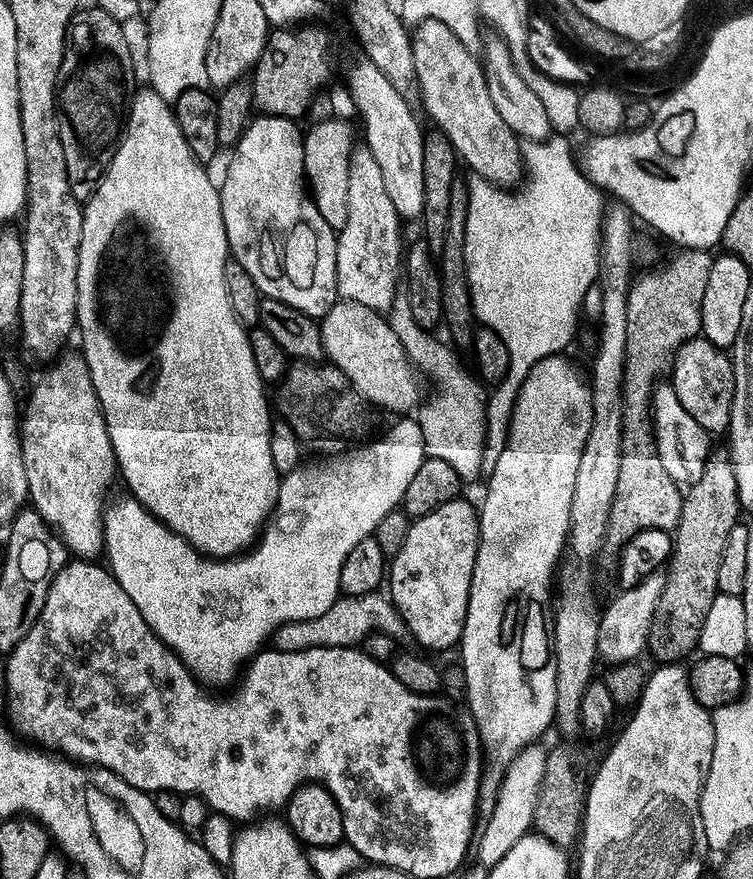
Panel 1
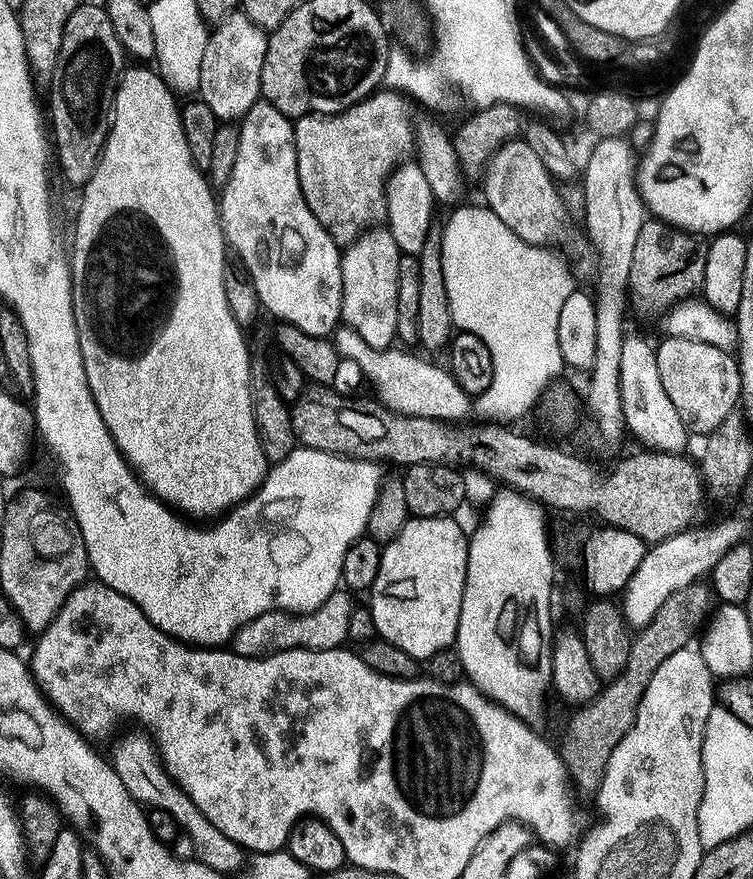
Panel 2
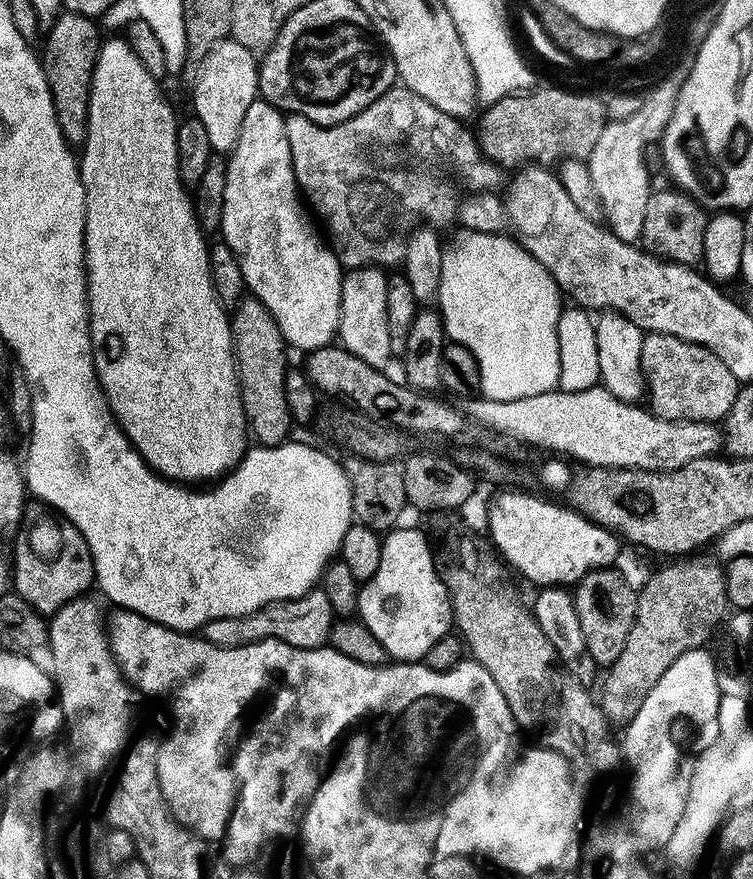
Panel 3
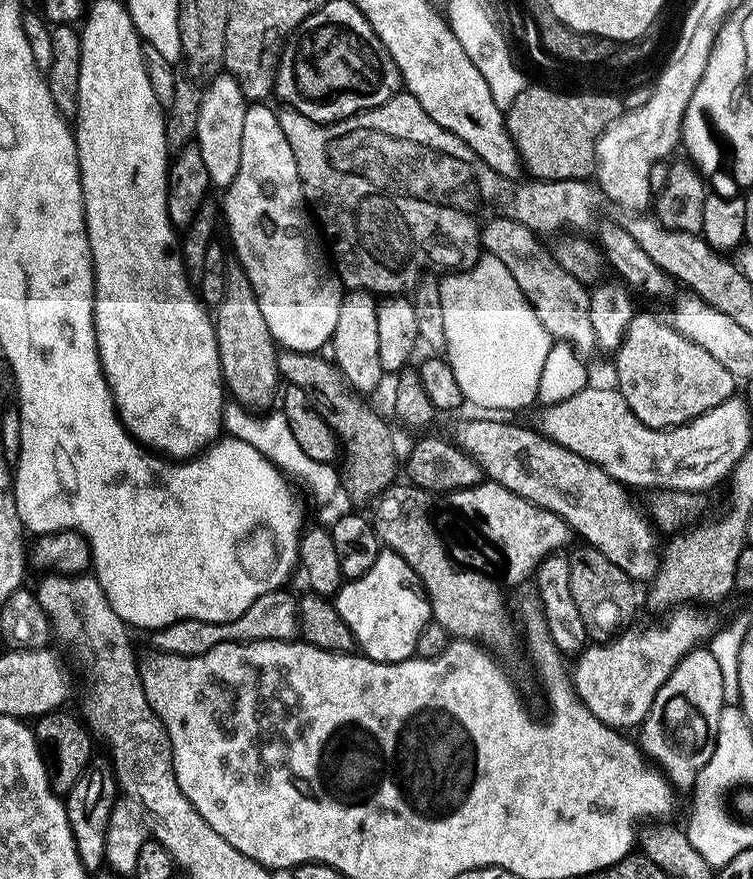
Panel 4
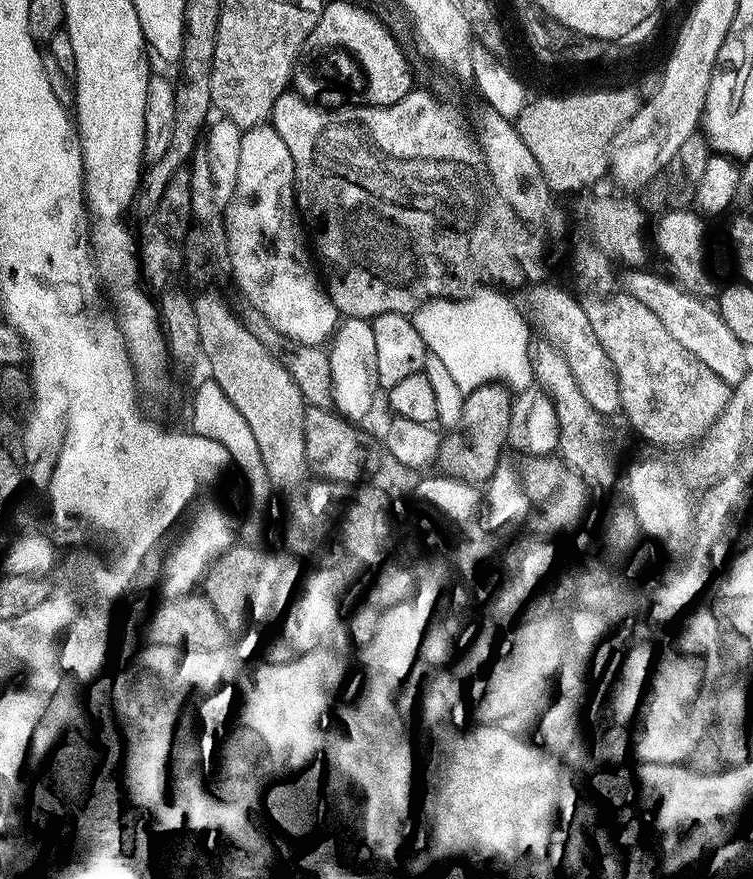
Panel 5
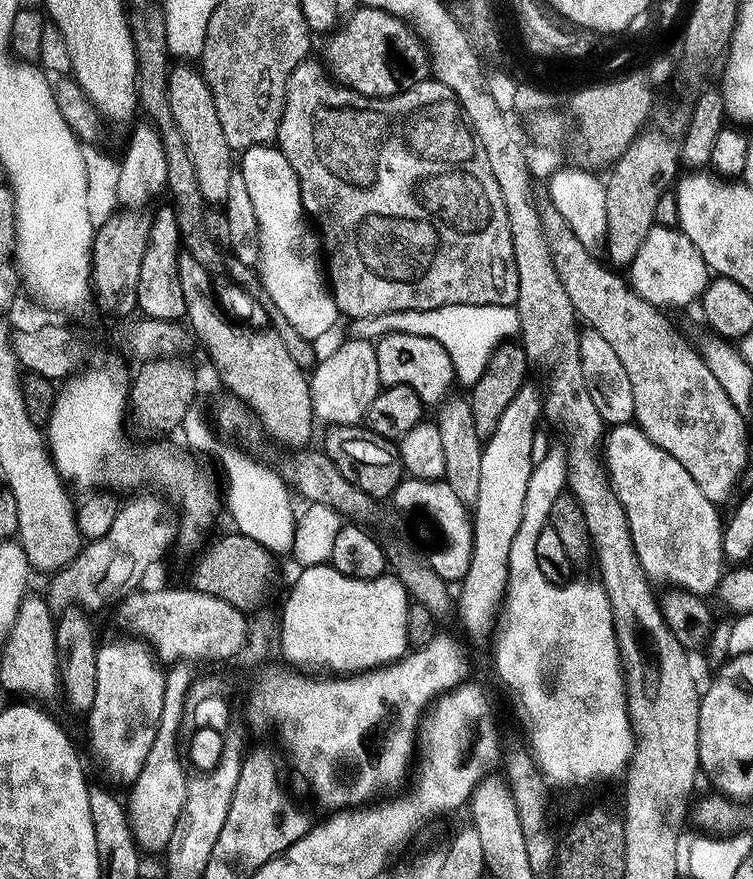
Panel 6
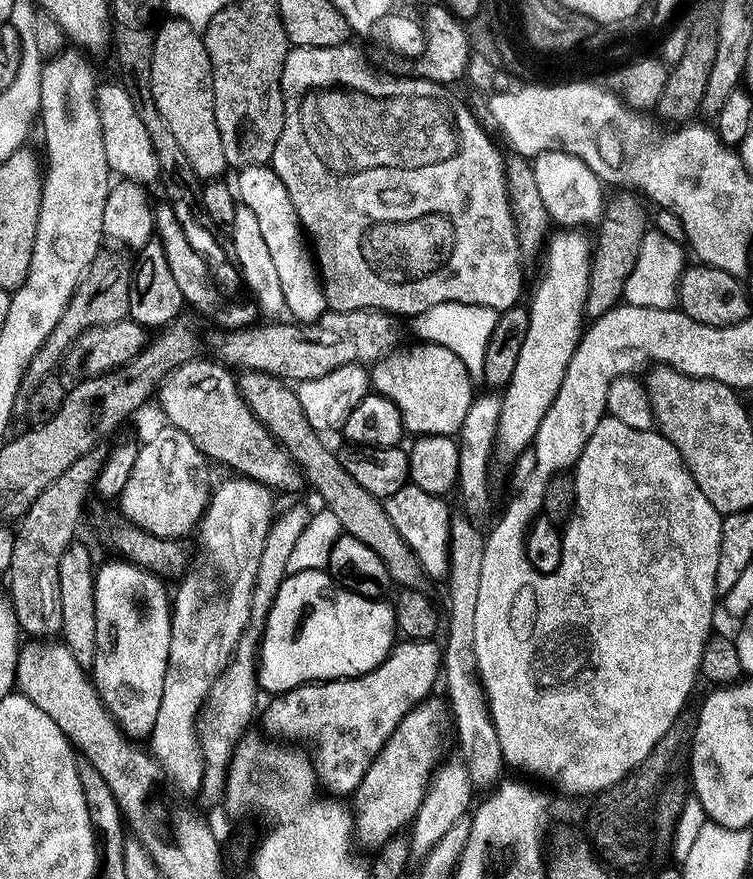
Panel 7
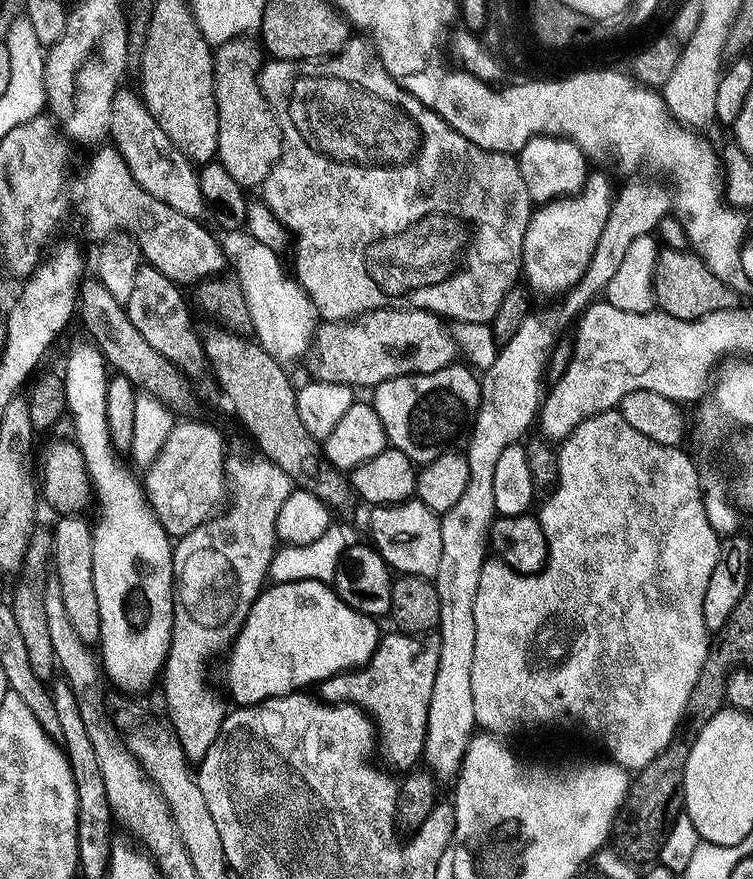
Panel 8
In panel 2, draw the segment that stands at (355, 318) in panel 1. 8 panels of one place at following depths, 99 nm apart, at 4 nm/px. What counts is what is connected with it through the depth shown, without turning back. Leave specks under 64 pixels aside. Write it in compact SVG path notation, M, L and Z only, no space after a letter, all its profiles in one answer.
M347 326L335 329L334 343L336 351L345 361L353 360L360 367L362 375L368 379L368 384L373 388L375 399L381 402L396 402L405 396L412 403L400 404L398 411L407 416L421 416L431 420L443 420L445 422L464 422L473 411L473 397L467 396L458 386L458 382L452 376L447 367L439 368L420 356L415 356L412 350L405 350L400 346L391 348L371 348L358 338L356 331Z

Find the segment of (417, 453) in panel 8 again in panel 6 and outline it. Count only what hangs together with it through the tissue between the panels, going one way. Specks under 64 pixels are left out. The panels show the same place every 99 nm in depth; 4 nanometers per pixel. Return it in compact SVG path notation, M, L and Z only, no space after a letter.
M402 332L388 333L376 340L375 346L381 385L404 384L413 388L425 406L439 405L445 399L444 391L454 384L454 373L451 358L434 338Z

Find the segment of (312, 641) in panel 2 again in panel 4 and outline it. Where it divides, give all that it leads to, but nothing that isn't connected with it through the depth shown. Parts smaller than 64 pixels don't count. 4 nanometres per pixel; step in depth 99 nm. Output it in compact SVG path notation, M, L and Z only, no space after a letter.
M277 589L260 595L246 613L226 623L208 623L200 619L184 619L172 623L153 633L153 644L159 651L180 653L183 656L196 656L205 653L216 645L232 640L244 643L247 640L286 640L291 641L298 632L299 621L296 613L295 597L290 597L288 591Z

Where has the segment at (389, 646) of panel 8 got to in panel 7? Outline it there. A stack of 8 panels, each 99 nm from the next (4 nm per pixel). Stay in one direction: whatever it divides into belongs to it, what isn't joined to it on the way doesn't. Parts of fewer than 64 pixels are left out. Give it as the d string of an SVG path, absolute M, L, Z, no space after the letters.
M435 639L404 640L397 643L388 657L374 670L361 676L346 676L343 680L322 680L292 688L289 692L273 695L264 708L263 731L288 742L312 740L316 747L314 767L325 793L336 798L348 798L362 782L367 768L382 751L384 744L413 707L433 695L432 683L441 675L441 645Z

